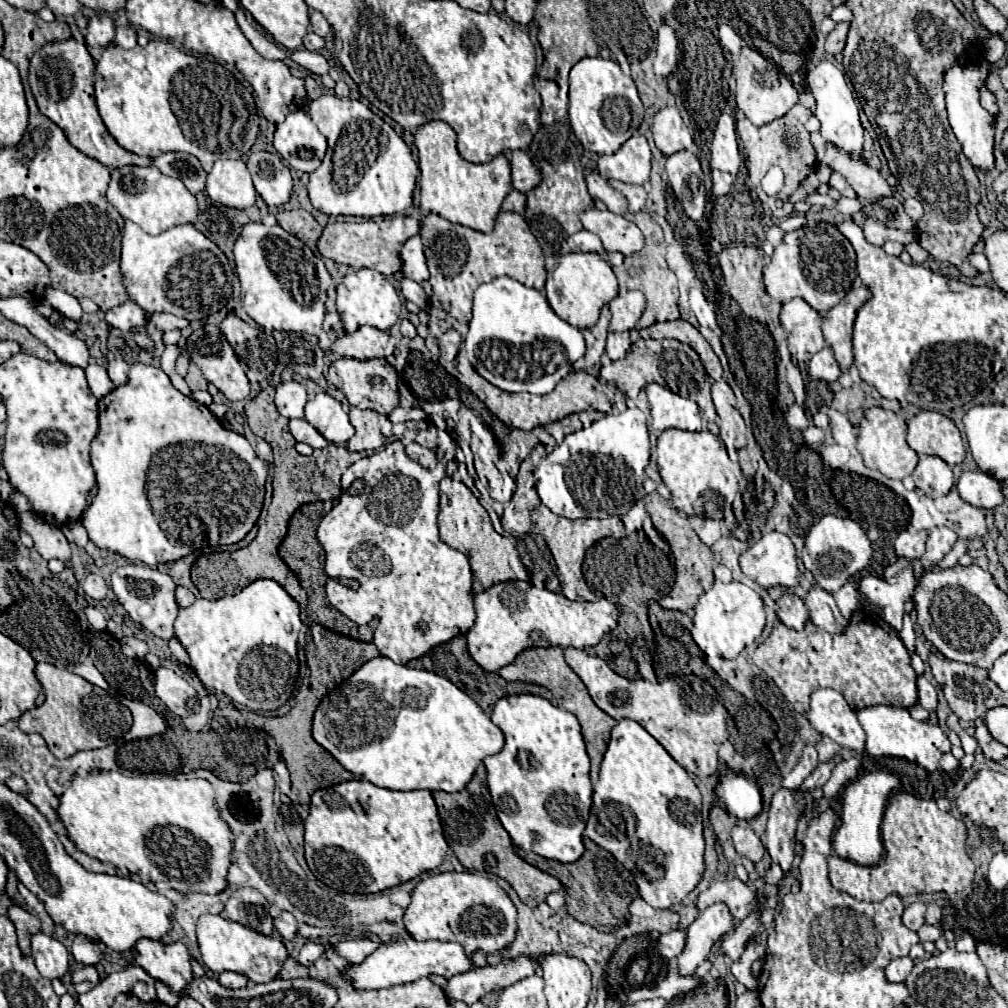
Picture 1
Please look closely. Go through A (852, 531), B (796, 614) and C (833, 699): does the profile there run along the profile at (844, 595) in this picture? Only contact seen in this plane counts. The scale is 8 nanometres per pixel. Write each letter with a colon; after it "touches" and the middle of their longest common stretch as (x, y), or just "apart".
A: touches (842, 586)
B: apart
C: apart

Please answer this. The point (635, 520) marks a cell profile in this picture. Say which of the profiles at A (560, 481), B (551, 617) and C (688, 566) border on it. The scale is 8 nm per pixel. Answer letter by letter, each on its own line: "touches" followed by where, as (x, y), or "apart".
A: touches (631, 507)
B: apart
C: touches (648, 515)

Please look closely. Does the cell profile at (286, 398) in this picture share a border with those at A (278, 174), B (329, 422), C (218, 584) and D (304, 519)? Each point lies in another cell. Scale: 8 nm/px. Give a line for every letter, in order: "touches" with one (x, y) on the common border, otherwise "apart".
A: apart
B: touches (303, 409)
C: touches (282, 414)
D: apart

